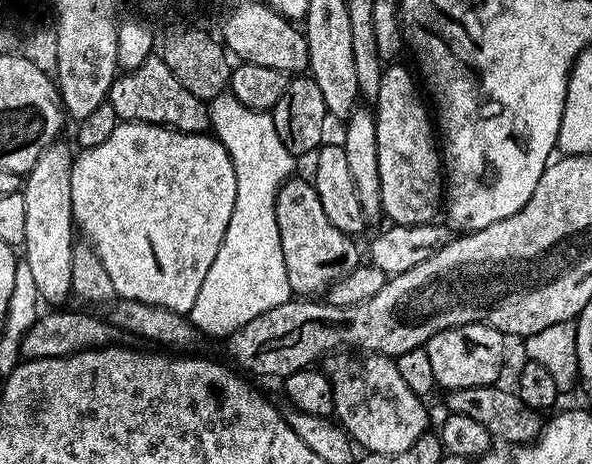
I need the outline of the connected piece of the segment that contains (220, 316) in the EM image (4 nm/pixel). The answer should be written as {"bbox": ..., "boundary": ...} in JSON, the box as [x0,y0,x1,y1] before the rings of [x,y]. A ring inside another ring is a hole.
{"bbox":[188,94,296,338],"boundary":[[[229,94],[209,101],[208,107],[213,135],[224,146],[224,150],[228,150],[232,166],[236,170],[236,206],[228,222],[224,242],[216,254],[216,262],[212,262],[212,270],[208,270],[208,278],[204,278],[200,294],[196,294],[196,302],[188,319],[203,337],[225,338],[252,322],[252,318],[264,314],[264,310],[272,310],[291,299],[290,283],[284,266],[284,250],[280,250],[280,230],[276,226],[276,194],[284,181],[295,175],[296,157],[284,146],[284,142],[280,142],[280,134],[276,134],[274,118],[270,112],[252,110]]]}

